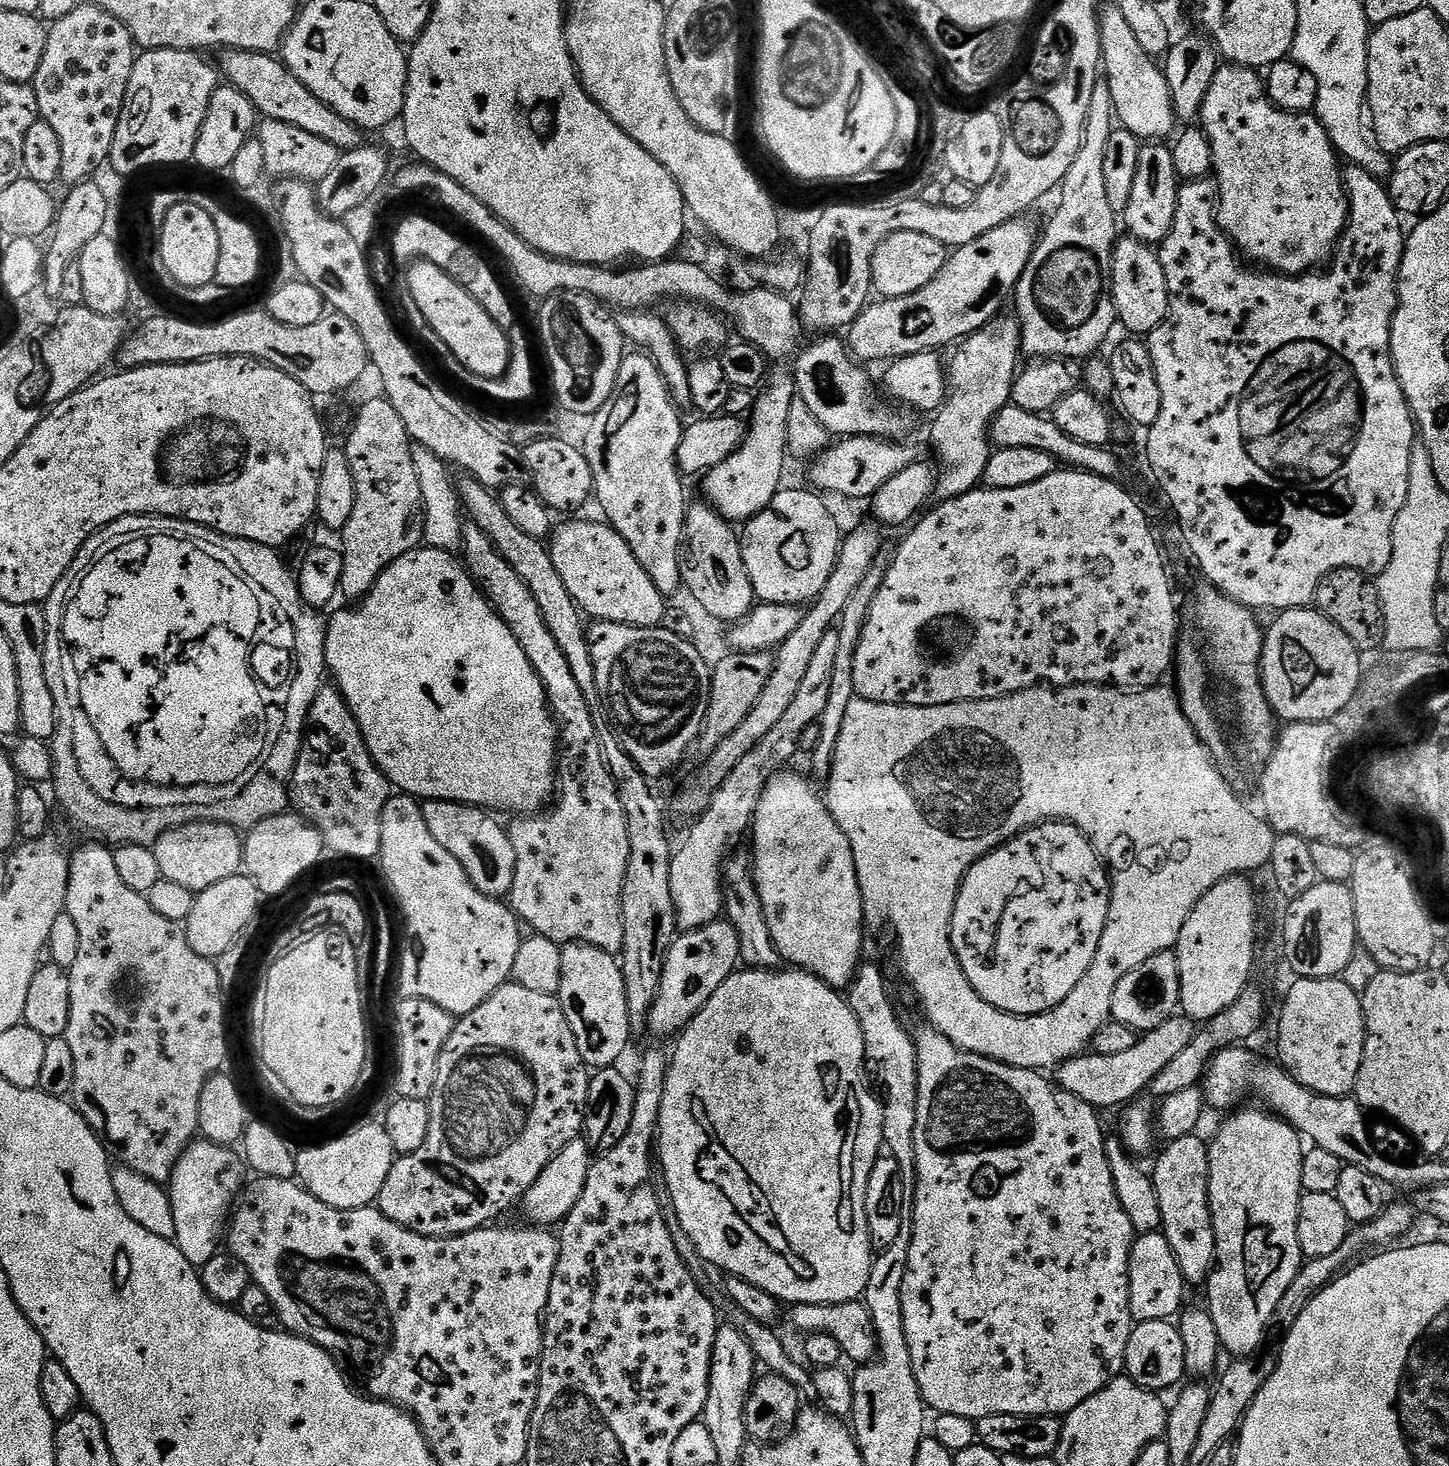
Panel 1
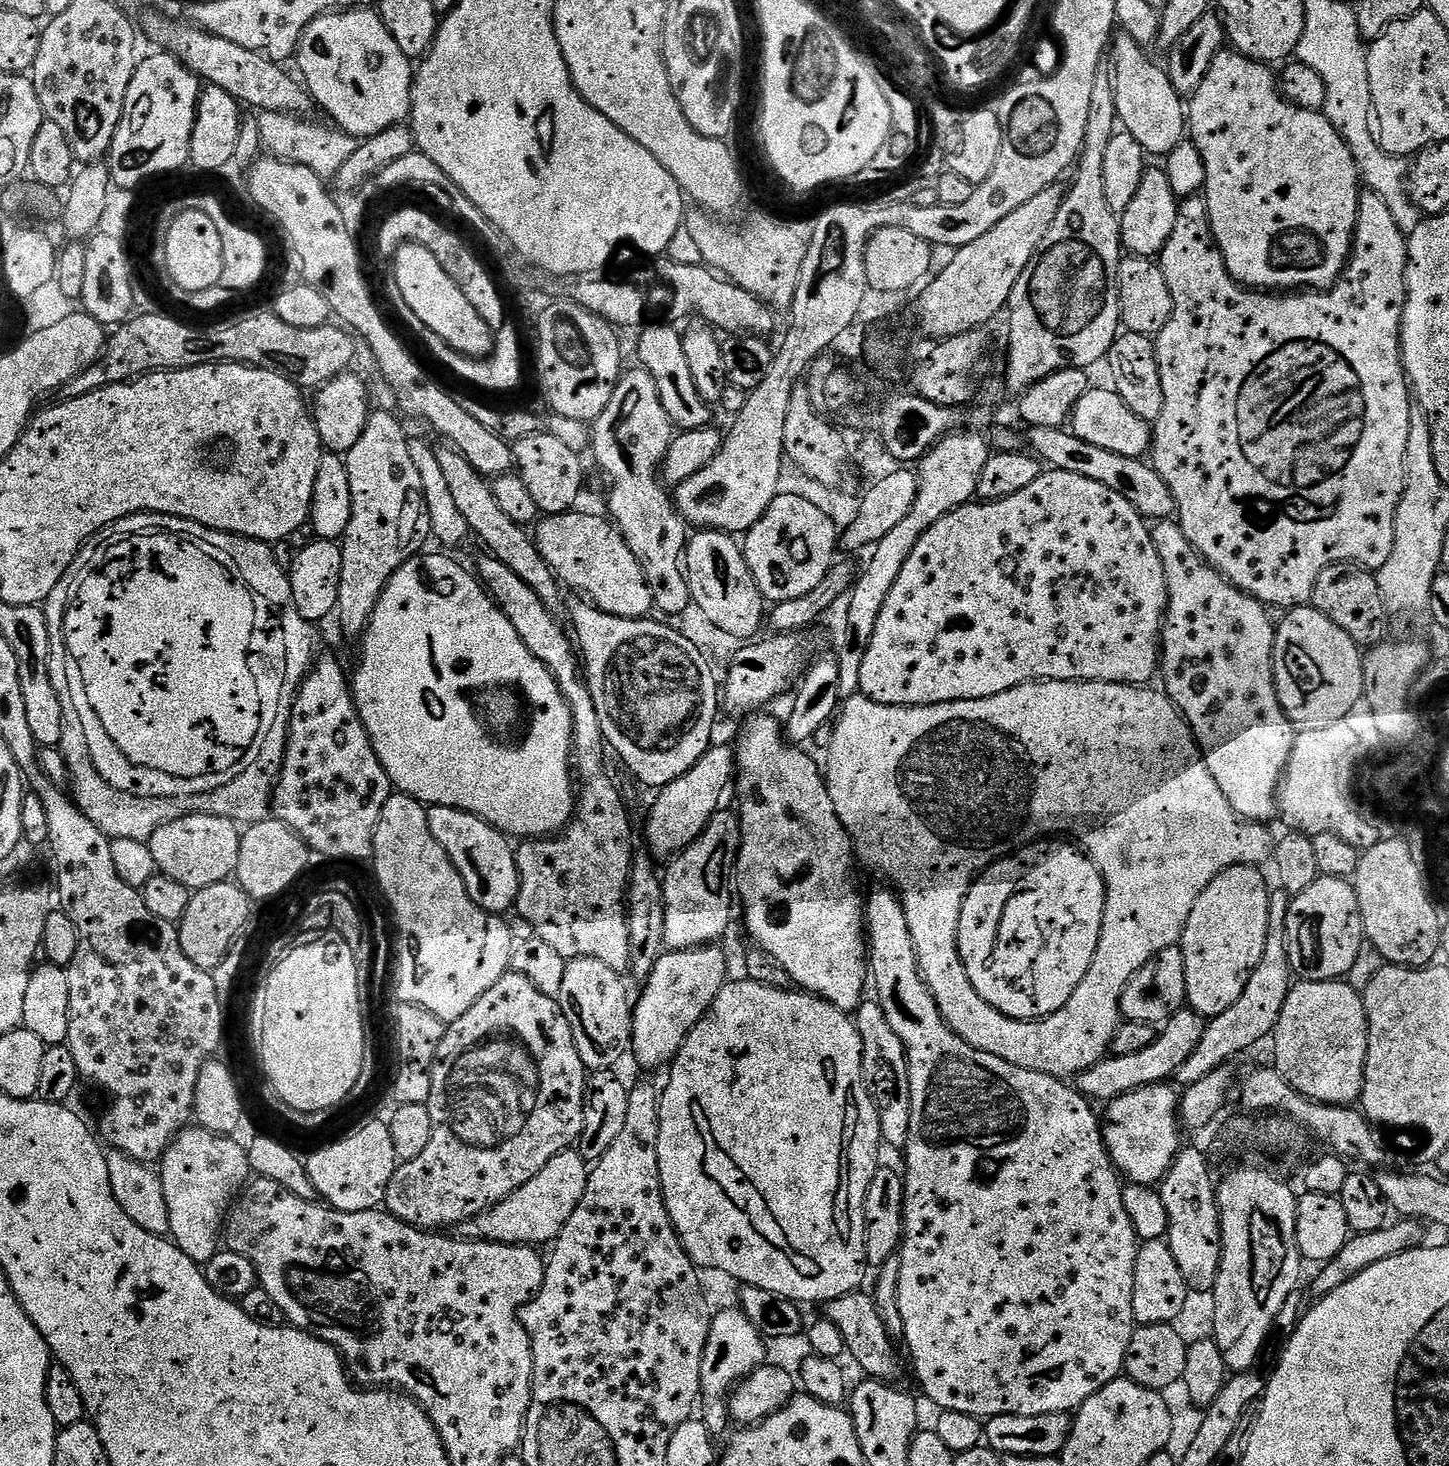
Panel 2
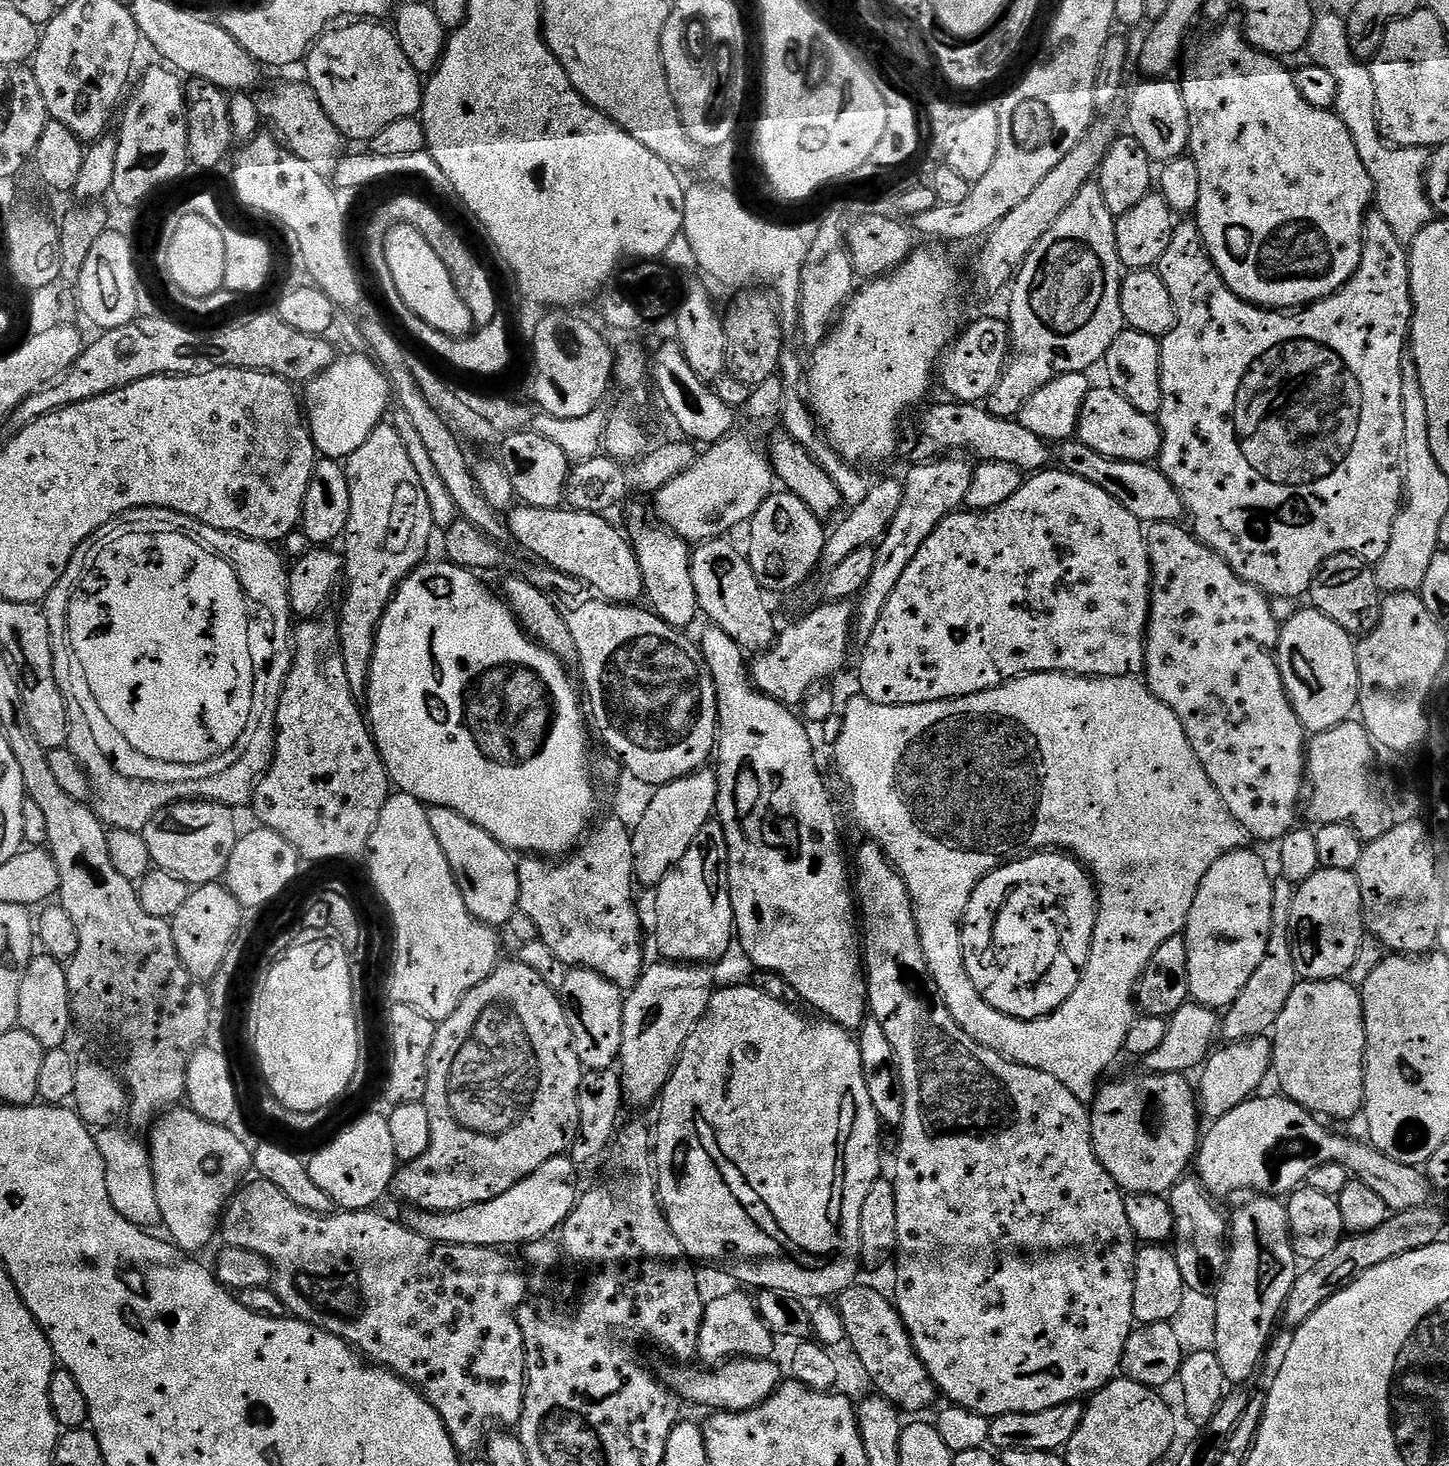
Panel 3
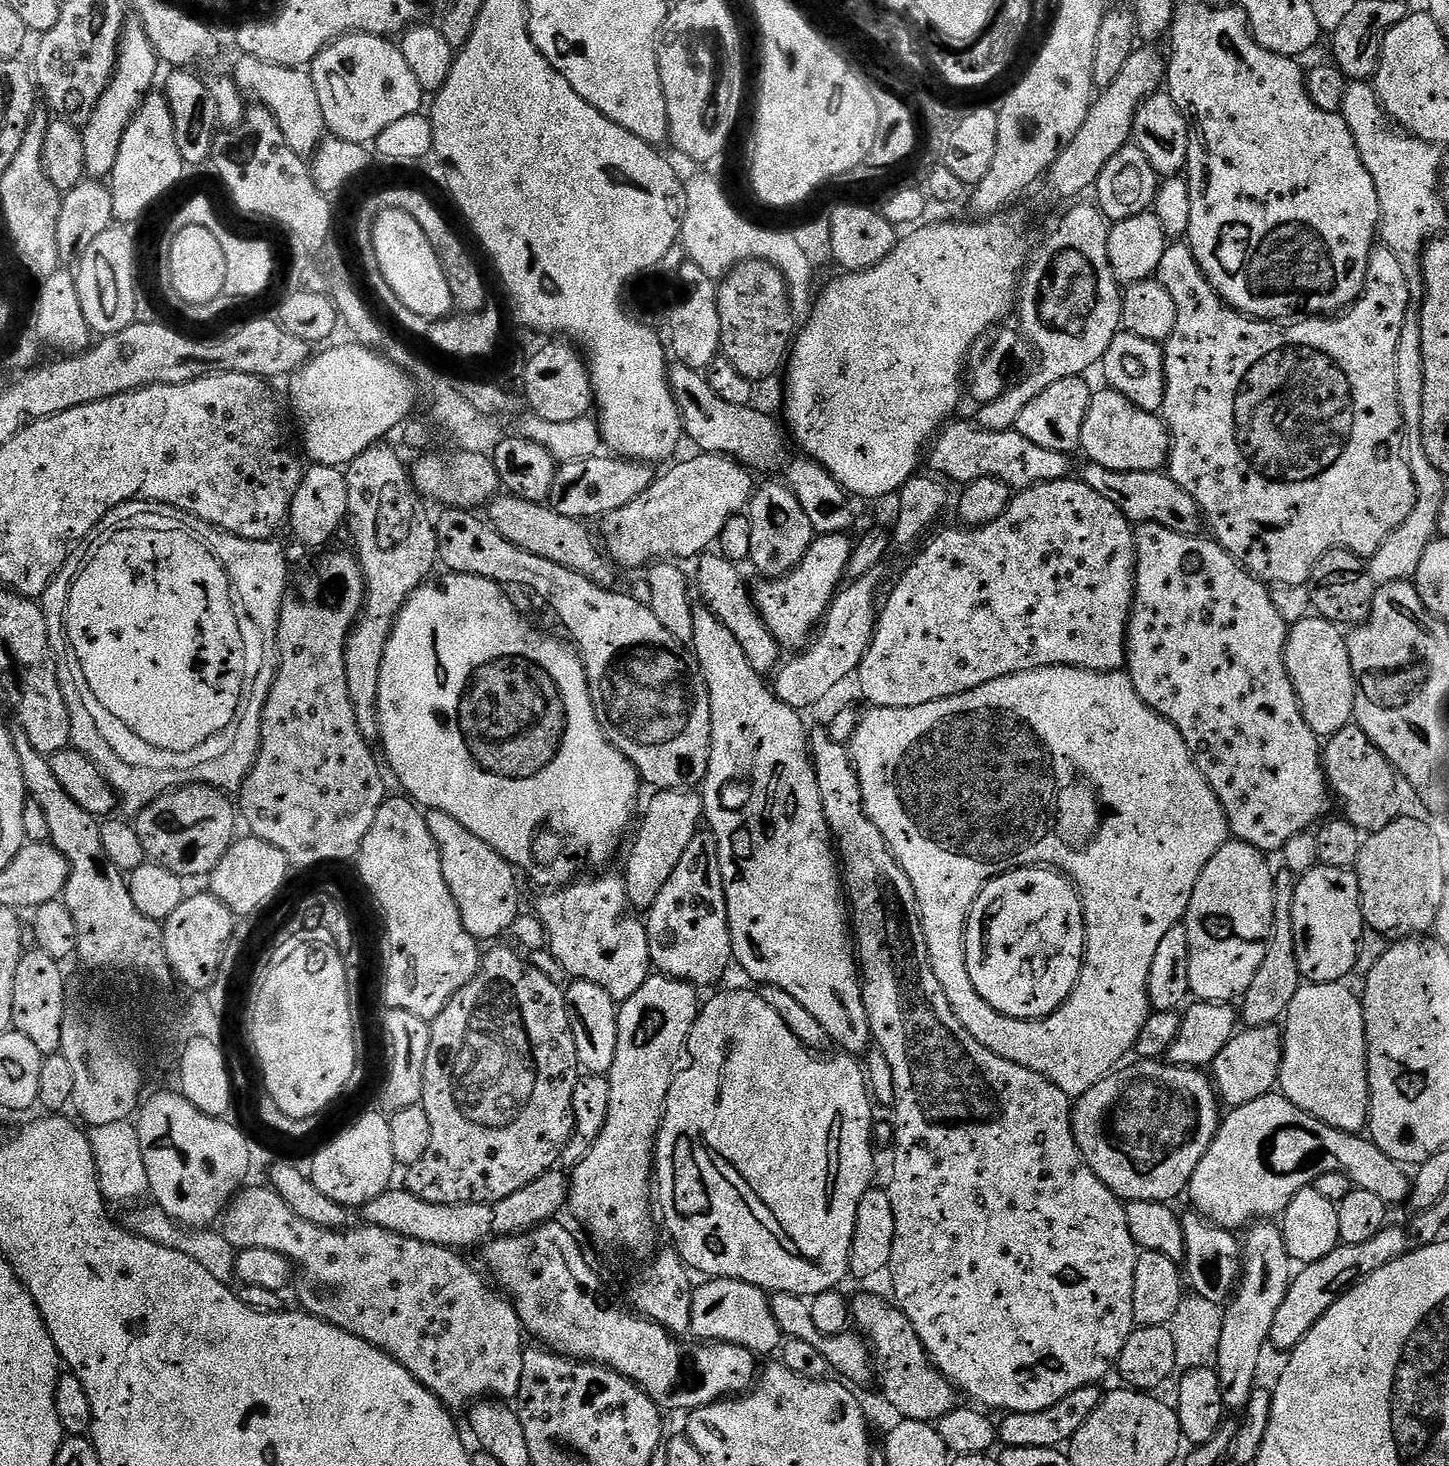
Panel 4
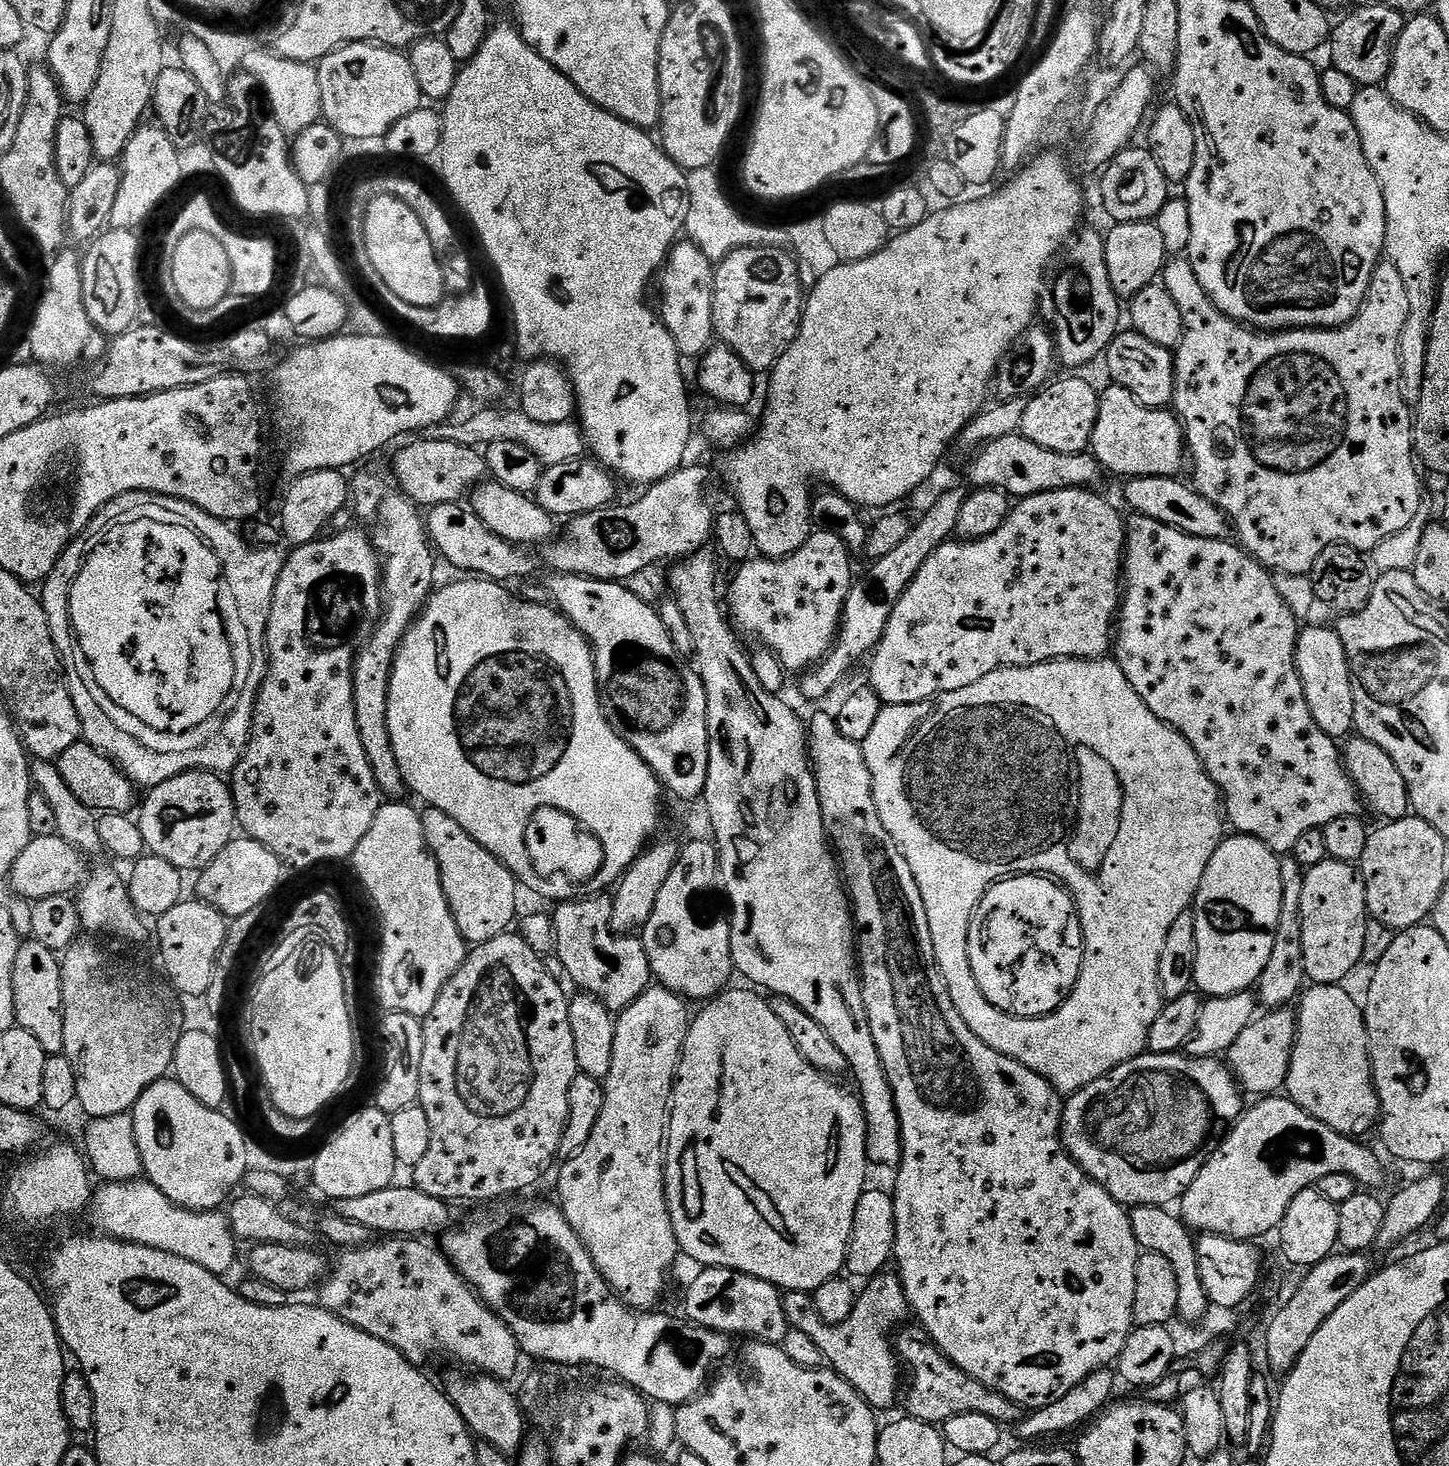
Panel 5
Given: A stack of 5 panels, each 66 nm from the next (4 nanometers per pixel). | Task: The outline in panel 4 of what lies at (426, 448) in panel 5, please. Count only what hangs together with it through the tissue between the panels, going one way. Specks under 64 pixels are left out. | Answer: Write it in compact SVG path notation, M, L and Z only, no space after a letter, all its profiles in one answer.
M461 451L458 456L421 455L420 461L411 465L412 485L421 497L429 501L437 500L440 506L450 508L479 509L479 504L487 505L496 499L502 485L498 478L498 470L492 457L486 453L468 453Z

